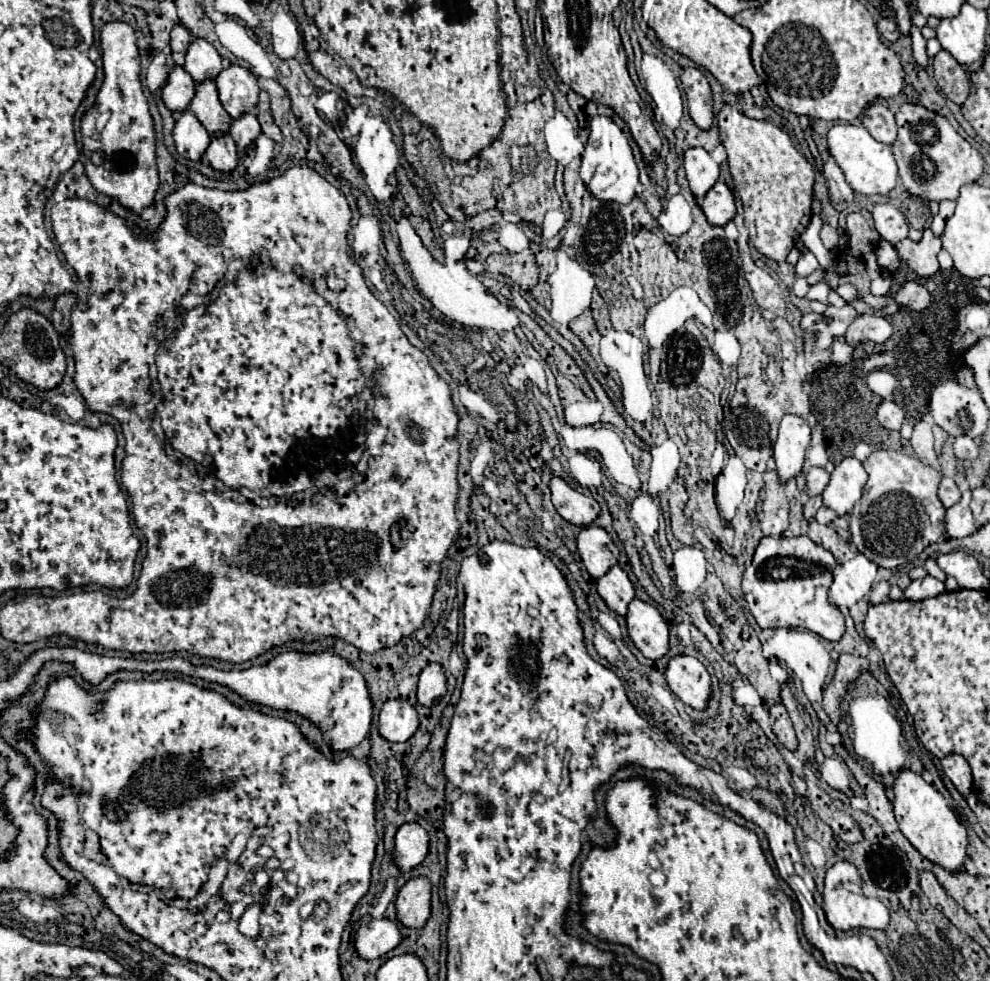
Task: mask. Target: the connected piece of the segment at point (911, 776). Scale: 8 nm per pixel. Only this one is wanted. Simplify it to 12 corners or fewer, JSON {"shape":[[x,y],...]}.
{"shape":[[919,774],[893,784],[895,818],[929,862],[965,868],[969,842],[947,800]]}

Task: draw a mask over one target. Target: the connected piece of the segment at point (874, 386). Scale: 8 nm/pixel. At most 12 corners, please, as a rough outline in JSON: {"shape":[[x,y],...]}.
{"shape":[[887,370],[867,376],[873,394],[893,396],[895,378]]}

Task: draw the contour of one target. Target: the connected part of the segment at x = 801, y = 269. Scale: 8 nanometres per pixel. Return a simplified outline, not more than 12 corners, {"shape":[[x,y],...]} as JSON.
{"shape":[[809,250],[795,264],[797,276],[819,270],[817,258]]}

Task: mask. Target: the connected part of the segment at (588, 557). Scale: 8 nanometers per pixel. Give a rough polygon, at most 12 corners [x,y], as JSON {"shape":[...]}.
{"shape":[[597,526],[577,534],[577,550],[591,578],[619,558],[611,536]]}

